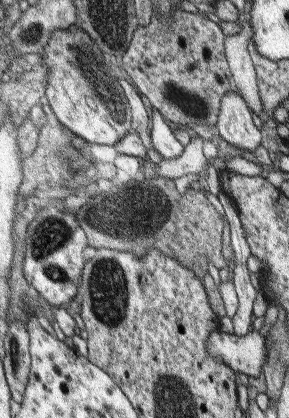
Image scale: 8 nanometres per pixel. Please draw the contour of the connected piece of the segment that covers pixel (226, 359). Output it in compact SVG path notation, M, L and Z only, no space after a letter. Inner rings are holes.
M250 330L245 336L215 331L209 334L205 351L211 359L228 366L236 373L255 376L266 361L265 338Z

